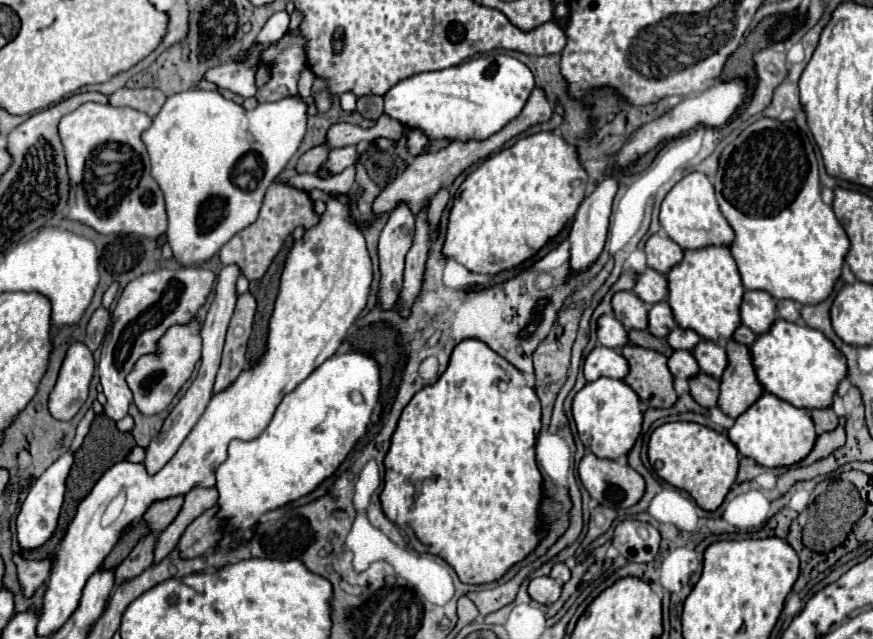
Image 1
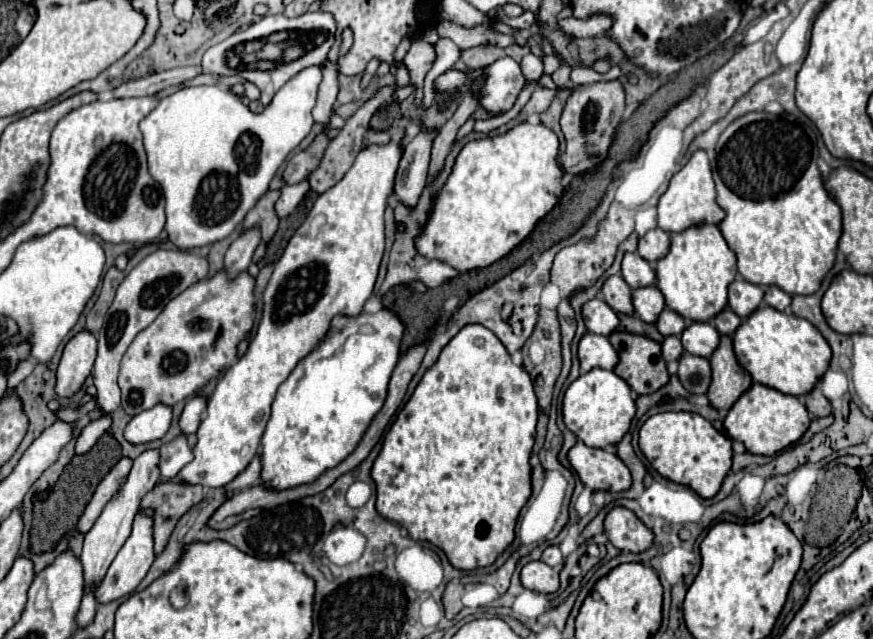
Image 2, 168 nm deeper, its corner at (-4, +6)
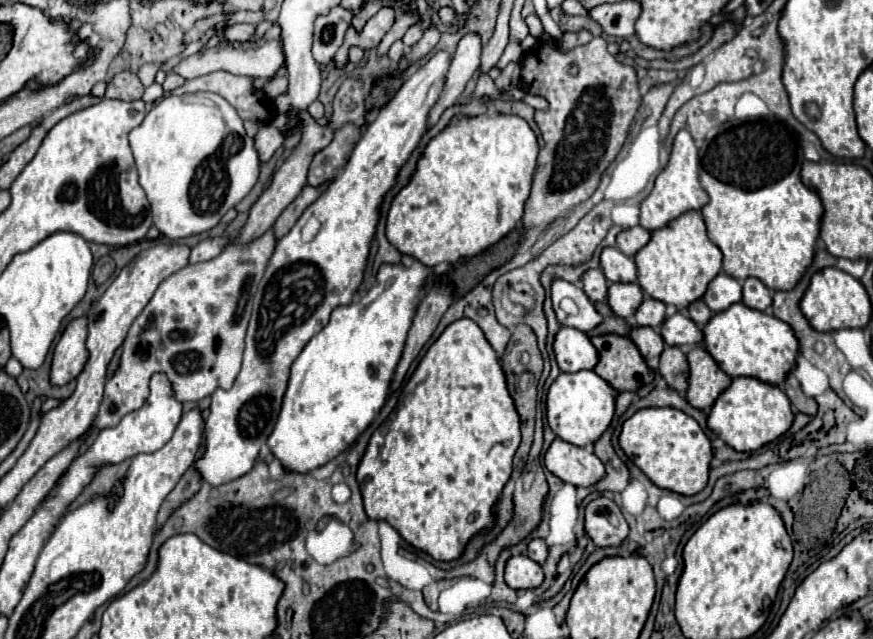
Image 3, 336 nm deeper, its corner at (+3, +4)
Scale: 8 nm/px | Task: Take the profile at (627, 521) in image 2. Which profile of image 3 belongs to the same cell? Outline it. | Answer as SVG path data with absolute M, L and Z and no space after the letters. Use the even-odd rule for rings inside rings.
M597 496L585 506L585 532L595 546L619 546L627 538L629 526L613 500Z

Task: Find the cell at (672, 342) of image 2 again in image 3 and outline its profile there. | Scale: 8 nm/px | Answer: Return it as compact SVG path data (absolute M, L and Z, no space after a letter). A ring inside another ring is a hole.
M633 324L629 338L631 338L631 342L635 342L635 346L643 358L657 358L665 346L659 332L651 326L635 326Z

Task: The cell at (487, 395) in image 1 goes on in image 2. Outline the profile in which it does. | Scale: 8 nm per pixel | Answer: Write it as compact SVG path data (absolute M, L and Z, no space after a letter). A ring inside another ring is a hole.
M468 324L464 326L442 350L438 362L422 376L420 384L416 386L414 394L406 402L406 406L400 410L396 416L394 424L390 426L388 434L384 436L382 450L372 466L372 478L376 482L376 510L386 518L392 520L400 526L404 526L410 534L412 540L426 540L432 542L434 546L442 548L450 560L450 564L458 570L474 570L474 568L484 568L496 562L496 558L514 542L516 534L516 520L520 514L520 508L526 504L526 500L532 494L532 466L530 466L530 452L534 446L534 436L536 434L536 422L538 422L538 398L532 388L532 380L528 372L512 362L508 356L506 348L502 342L484 326L480 324Z

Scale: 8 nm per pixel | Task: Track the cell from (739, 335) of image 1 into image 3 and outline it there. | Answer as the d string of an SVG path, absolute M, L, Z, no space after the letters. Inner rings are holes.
M695 300L695 302L691 302L689 306L687 306L687 314L689 314L689 318L699 326L699 328L703 328L705 324L707 324L707 320L711 318L711 310L701 302L701 300Z

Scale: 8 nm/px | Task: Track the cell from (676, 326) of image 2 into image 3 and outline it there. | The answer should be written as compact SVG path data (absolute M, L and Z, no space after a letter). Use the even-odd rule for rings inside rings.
M643 298L643 302L639 304L637 312L635 312L635 322L639 326L651 326L651 328L659 328L659 324L665 320L665 304L655 300L655 298Z

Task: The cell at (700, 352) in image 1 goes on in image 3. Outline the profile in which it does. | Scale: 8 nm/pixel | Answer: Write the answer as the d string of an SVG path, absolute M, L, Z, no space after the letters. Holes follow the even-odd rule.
M677 312L663 320L661 338L667 346L699 344L703 340L703 332L693 324L693 320L689 316L685 316L683 312Z

